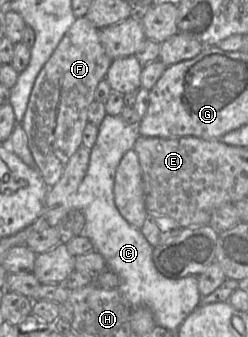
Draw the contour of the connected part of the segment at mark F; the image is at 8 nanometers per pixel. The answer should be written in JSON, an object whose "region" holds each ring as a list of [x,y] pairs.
{"region":[[[82,16],[76,18],[37,75],[21,125],[36,168],[48,187],[60,179],[70,157],[82,145],[88,108],[112,60],[100,42],[99,29]]]}

